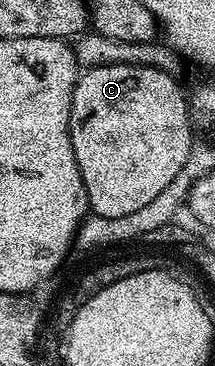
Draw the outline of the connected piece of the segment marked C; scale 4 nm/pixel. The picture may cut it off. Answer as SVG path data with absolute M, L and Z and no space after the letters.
M99 65L93 69L84 69L77 76L70 111L70 135L74 147L74 159L78 163L78 171L82 175L82 183L86 187L88 207L92 213L102 215L106 219L122 219L122 215L130 215L133 211L146 207L146 203L154 203L155 197L169 183L174 183L178 171L182 171L194 144L194 138L192 138L194 117L190 112L189 98L186 93L184 97L184 89L175 81L176 79L173 74L167 73L164 69L154 69L149 65Z

